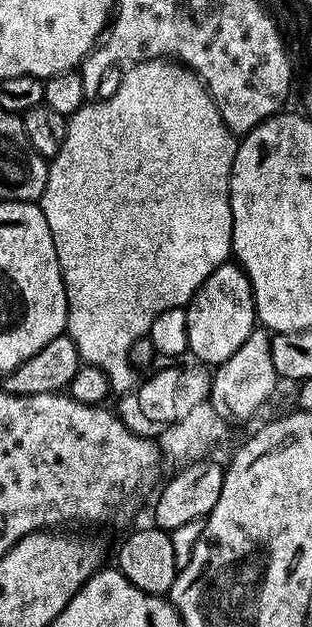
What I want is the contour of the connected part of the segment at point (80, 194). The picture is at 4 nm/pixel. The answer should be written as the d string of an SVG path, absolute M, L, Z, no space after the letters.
M151 59L149 63L131 66L122 75L122 84L111 93L110 99L99 98L99 103L84 105L66 121L66 136L60 149L49 160L46 172L46 188L40 200L52 241L56 245L56 257L60 261L62 280L66 286L66 331L76 345L78 358L83 364L99 367L110 382L111 392L127 393L140 383L139 372L130 363L132 341L149 336L152 321L164 309L186 307L195 293L204 285L206 278L231 258L232 252L232 205L230 204L230 174L234 155L238 152L236 136L224 125L220 109L210 98L210 92L196 81L188 67L170 61Z

